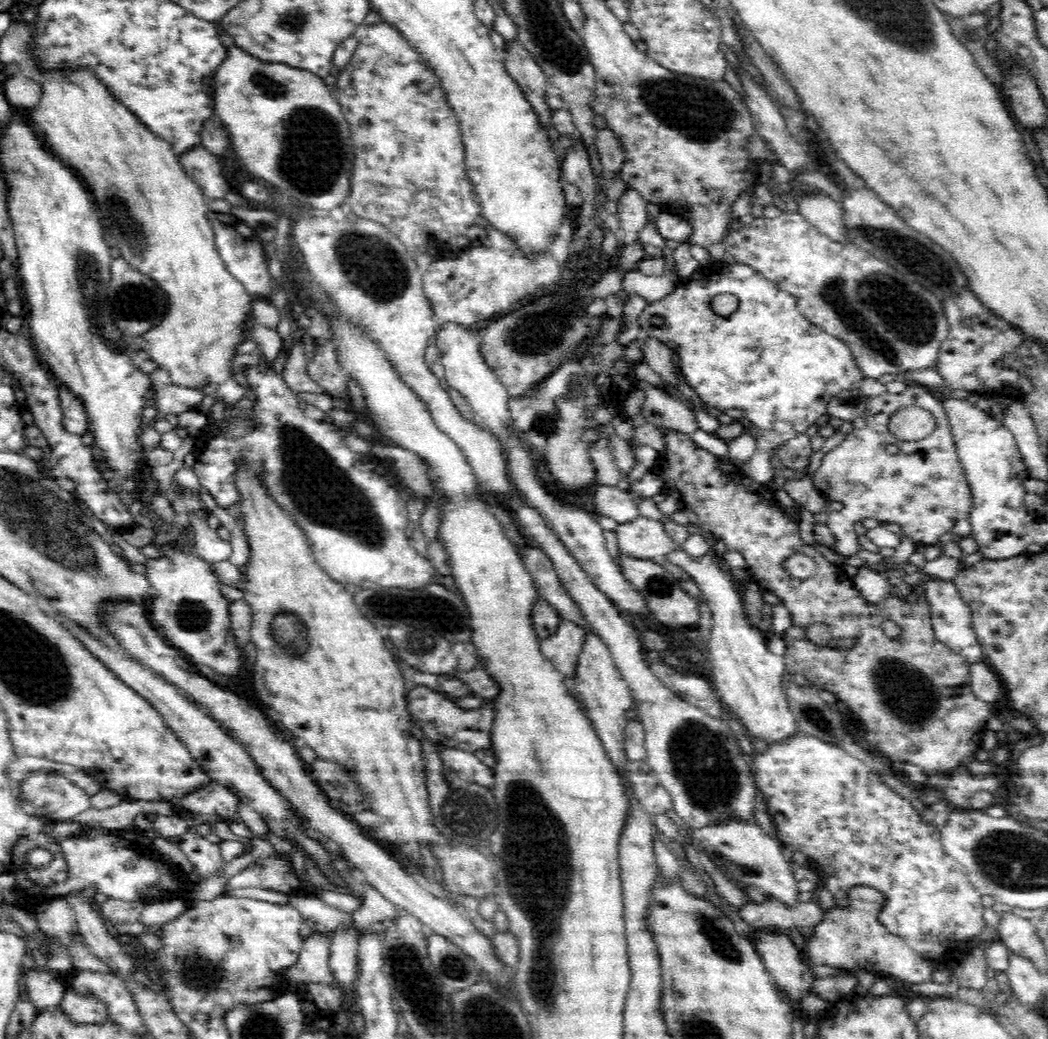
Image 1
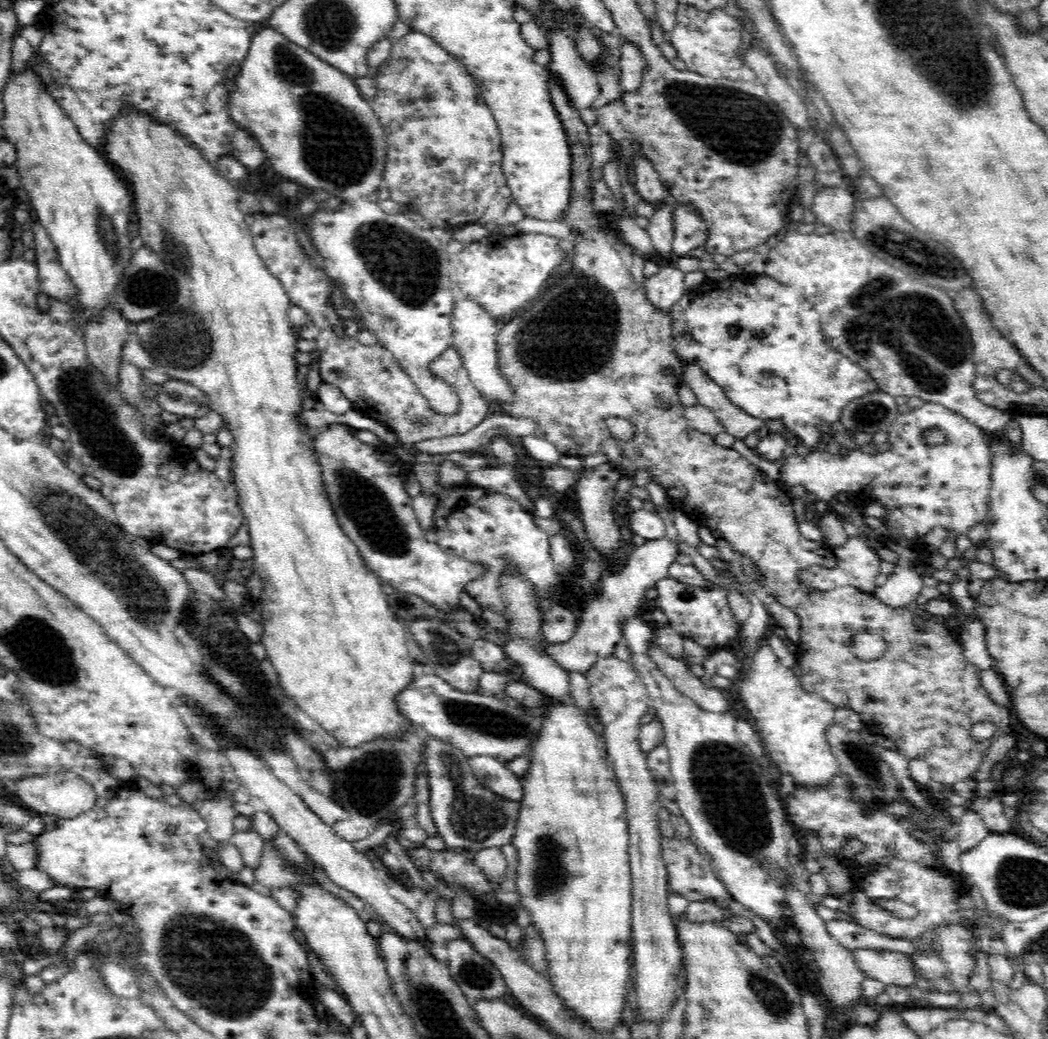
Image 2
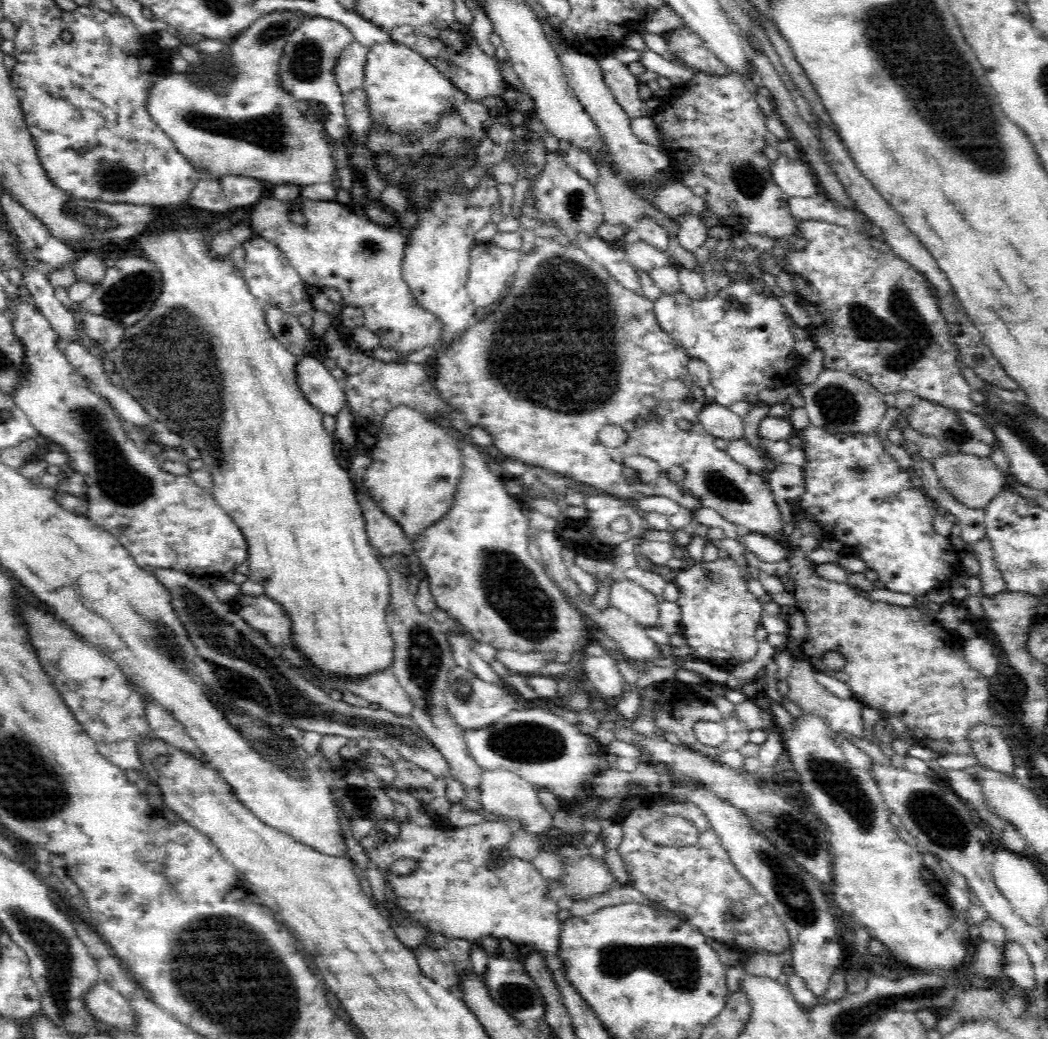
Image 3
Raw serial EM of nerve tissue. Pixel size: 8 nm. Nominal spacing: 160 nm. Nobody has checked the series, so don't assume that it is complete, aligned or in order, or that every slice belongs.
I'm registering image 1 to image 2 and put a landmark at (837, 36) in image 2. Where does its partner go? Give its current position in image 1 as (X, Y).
(803, 19)

